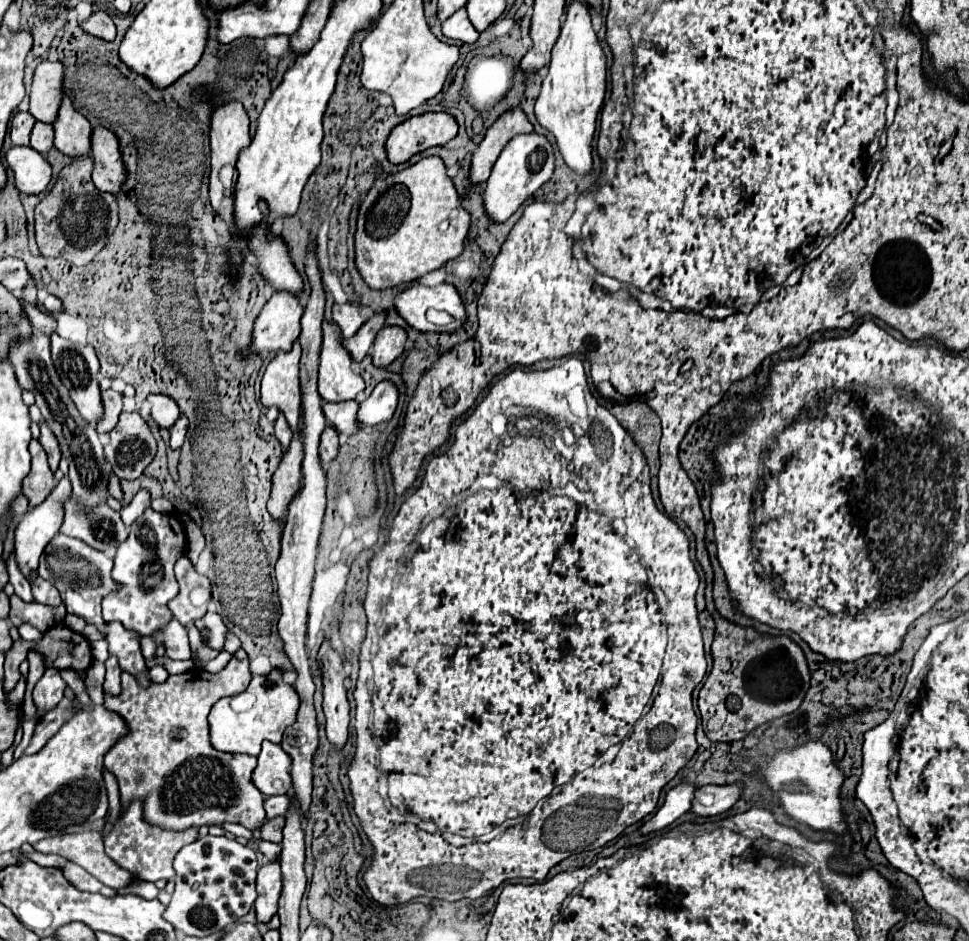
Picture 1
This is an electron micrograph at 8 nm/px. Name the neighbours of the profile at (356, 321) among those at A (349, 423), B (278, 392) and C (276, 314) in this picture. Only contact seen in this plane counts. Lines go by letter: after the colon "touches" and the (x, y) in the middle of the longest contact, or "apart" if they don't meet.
A: apart
B: apart
C: apart

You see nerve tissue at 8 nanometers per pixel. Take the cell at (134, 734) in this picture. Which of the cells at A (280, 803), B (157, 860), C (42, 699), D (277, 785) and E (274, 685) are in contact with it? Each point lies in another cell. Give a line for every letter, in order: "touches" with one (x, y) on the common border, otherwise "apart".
A: touches (263, 809)
B: touches (156, 824)
C: apart
D: touches (252, 780)
E: touches (209, 729)

